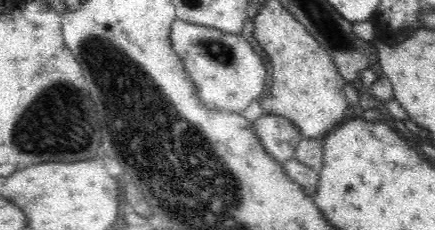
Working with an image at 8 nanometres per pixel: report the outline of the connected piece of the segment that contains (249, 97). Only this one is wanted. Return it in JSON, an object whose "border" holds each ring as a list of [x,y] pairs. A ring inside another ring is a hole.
{"border":[[[176,18],[172,22],[170,42],[176,56],[182,60],[189,78],[196,87],[200,104],[212,111],[243,113],[252,103],[259,102],[266,87],[266,67],[262,59],[240,34],[222,32]]]}

